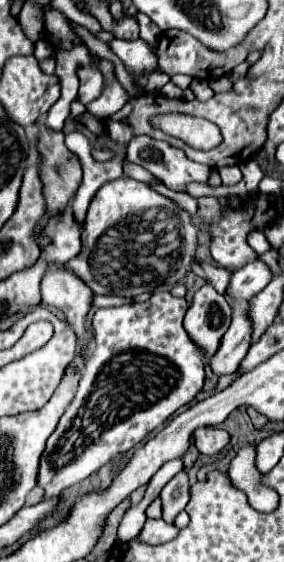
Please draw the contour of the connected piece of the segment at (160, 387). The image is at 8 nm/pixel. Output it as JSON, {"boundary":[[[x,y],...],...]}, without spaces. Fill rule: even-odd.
{"boundary":[[[167,291],[153,293],[147,301],[121,307],[103,307],[93,315],[95,351],[87,359],[83,377],[71,405],[65,409],[55,433],[51,433],[41,457],[37,485],[43,487],[43,497],[53,497],[87,479],[111,457],[129,451],[143,441],[155,427],[163,425],[179,407],[195,399],[203,387],[203,349],[199,349],[183,329],[187,301],[173,297]]]}

